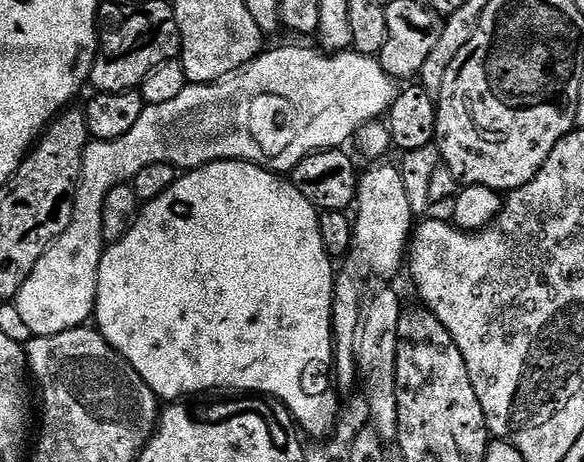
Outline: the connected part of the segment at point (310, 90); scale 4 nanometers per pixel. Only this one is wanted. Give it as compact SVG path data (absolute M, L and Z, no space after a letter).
M298 45L269 49L218 81L210 81L207 85L188 83L184 91L176 95L176 99L146 105L132 131L111 141L94 139L86 146L72 219L66 230L48 247L48 251L44 251L40 263L32 267L32 275L24 279L24 287L20 287L16 298L20 316L24 318L31 335L60 335L60 331L85 326L93 318L104 248L104 199L108 199L108 191L112 191L112 187L129 183L137 172L144 171L144 167L152 167L152 163L168 163L179 171L189 171L217 161L247 161L259 165L261 169L286 175L310 153L345 146L358 132L359 126L379 120L394 102L396 82L382 70L382 65L374 57L353 51L328 54L314 47L301 49Z

